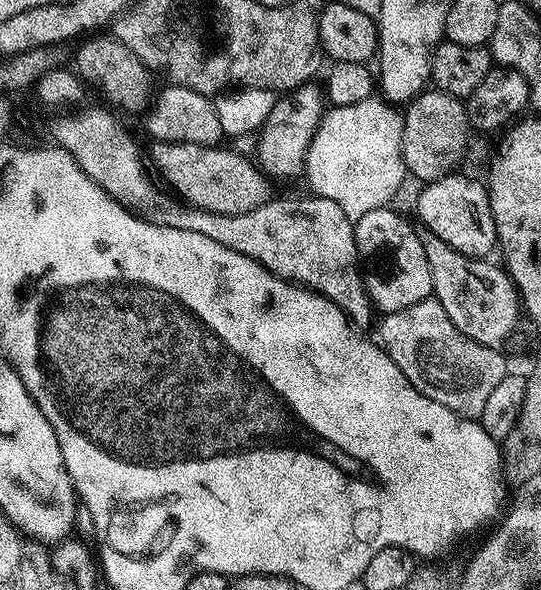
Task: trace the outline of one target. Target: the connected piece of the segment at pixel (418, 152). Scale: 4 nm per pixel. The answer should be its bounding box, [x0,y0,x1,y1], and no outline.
[402,88,469,184]

